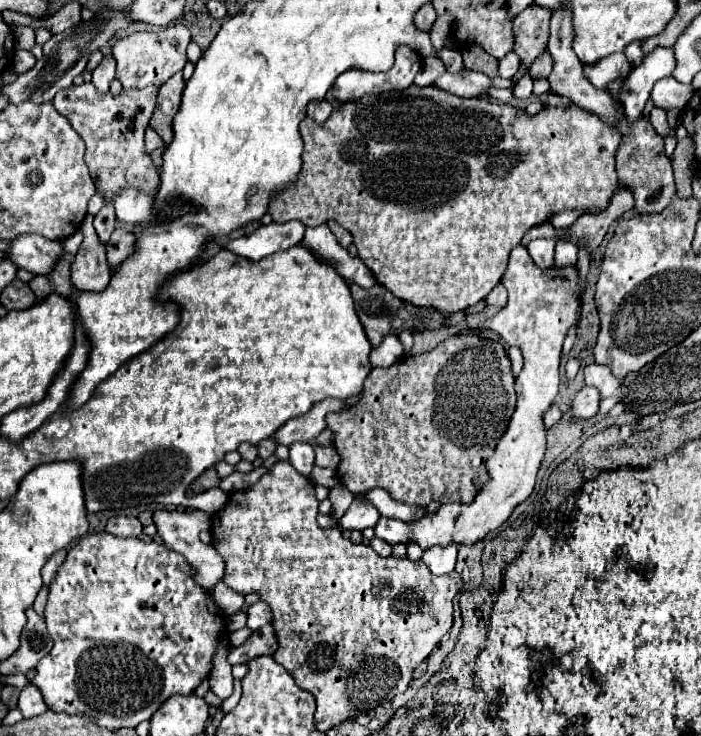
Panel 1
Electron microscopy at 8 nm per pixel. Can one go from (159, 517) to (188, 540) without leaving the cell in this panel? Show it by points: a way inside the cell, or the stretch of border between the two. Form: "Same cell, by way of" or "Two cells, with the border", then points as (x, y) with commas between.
Same cell, by way of (192, 528)

